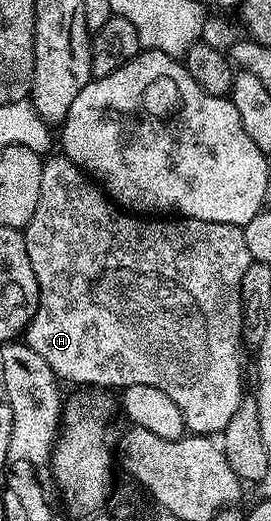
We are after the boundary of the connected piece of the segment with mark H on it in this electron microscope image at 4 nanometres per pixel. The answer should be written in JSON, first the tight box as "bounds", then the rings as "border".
{"bounds":[24,154,252,436],"border":[[[54,154],[42,165],[40,174],[40,202],[36,202],[36,214],[24,229],[28,262],[32,262],[32,274],[38,283],[38,308],[24,333],[24,343],[30,347],[48,366],[52,366],[59,381],[71,380],[74,384],[96,384],[102,388],[121,390],[128,386],[156,386],[164,390],[184,416],[187,433],[200,436],[222,434],[228,422],[244,399],[246,372],[242,369],[242,283],[244,270],[252,263],[248,246],[244,242],[241,227],[224,222],[204,222],[185,218],[143,218],[123,210],[91,180],[81,168],[75,166],[68,157]]]}

